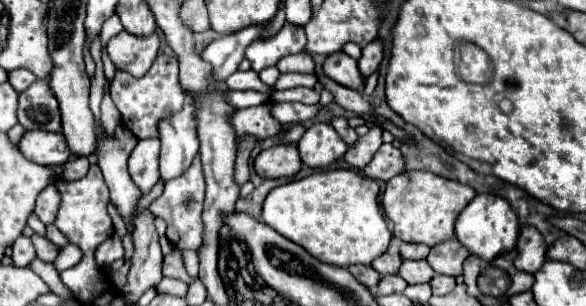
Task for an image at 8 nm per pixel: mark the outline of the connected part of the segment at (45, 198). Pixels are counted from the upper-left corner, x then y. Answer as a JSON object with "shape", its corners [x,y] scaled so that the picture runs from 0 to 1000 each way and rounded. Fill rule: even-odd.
{"shape":[[[85,605],[85,618],[75,618],[68,637],[65,637],[65,657],[61,657],[61,690],[65,716],[75,729],[75,735],[85,735],[92,729],[96,716],[96,696],[99,696],[99,624],[92,605]]]}

